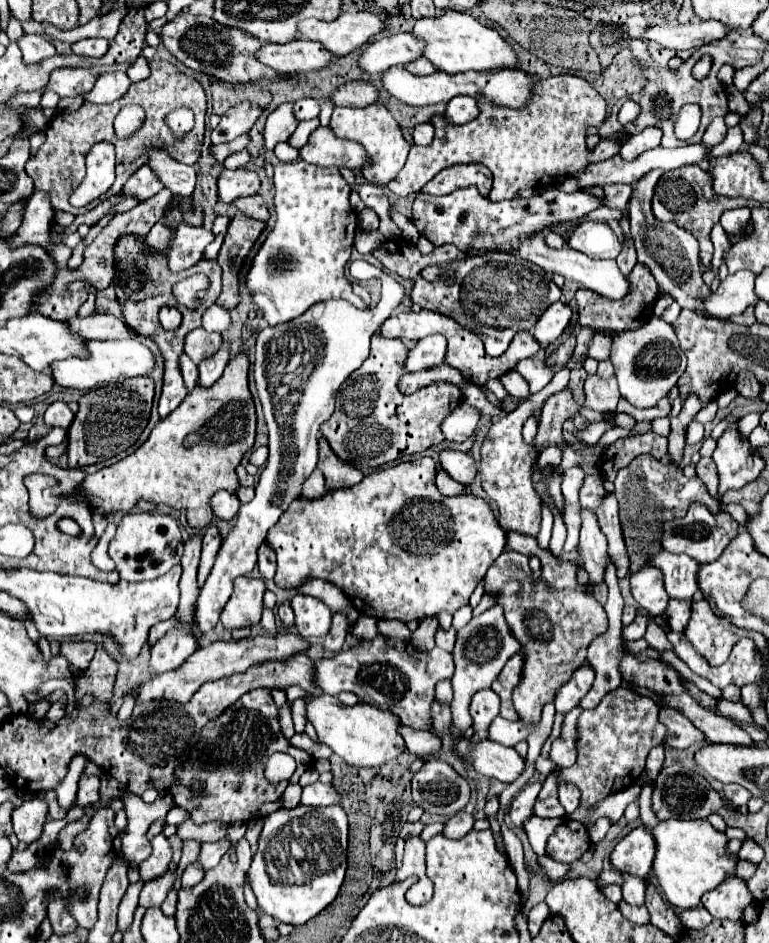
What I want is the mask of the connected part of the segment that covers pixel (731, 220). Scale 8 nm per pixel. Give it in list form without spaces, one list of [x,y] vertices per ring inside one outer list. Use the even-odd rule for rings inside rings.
[[[748,209],[728,211],[728,213],[722,215],[720,223],[722,223],[722,227],[724,227],[728,233],[740,237],[740,235],[746,233],[746,227],[748,227],[748,223],[750,223],[750,211],[748,211]]]

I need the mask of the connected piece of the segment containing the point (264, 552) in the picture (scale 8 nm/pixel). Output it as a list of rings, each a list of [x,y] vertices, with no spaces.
[[[268,543],[260,545],[258,549],[258,569],[262,577],[274,577],[276,573],[276,553],[272,547],[268,547]]]

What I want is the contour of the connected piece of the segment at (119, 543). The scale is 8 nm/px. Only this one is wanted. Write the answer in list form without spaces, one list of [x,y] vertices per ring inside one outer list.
[[[128,513],[118,523],[116,535],[110,541],[108,553],[116,563],[116,569],[126,581],[144,581],[156,579],[174,565],[180,563],[182,557],[182,533],[174,517],[164,513]]]

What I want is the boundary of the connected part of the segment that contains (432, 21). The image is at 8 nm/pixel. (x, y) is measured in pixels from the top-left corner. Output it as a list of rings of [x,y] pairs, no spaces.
[[[446,11],[440,17],[422,17],[416,19],[414,31],[416,37],[422,37],[426,41],[424,57],[430,59],[430,63],[444,71],[444,73],[464,73],[464,71],[496,71],[502,67],[516,67],[518,55],[512,49],[512,45],[502,39],[502,35],[474,19],[470,13],[460,11]]]

